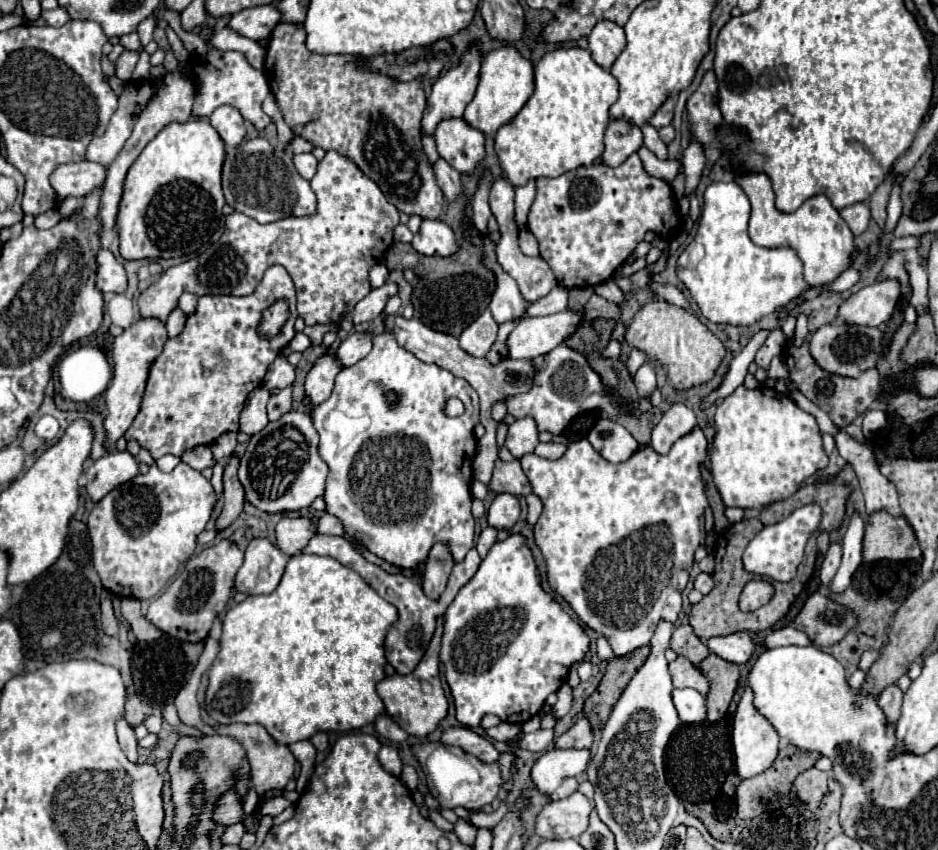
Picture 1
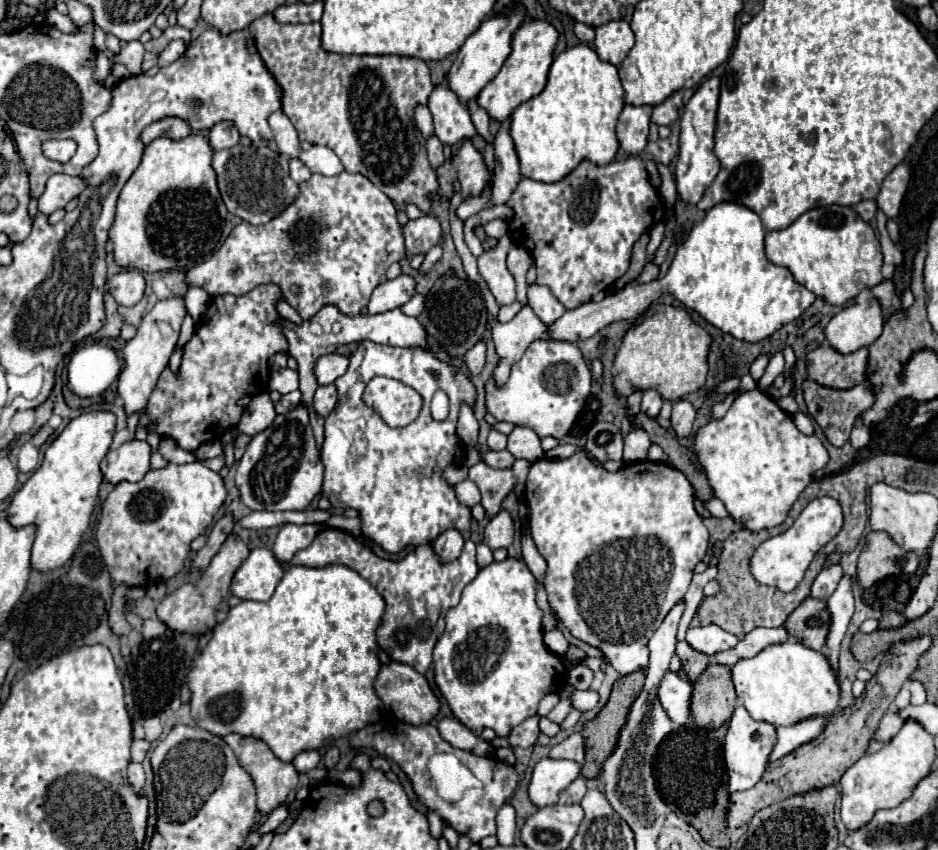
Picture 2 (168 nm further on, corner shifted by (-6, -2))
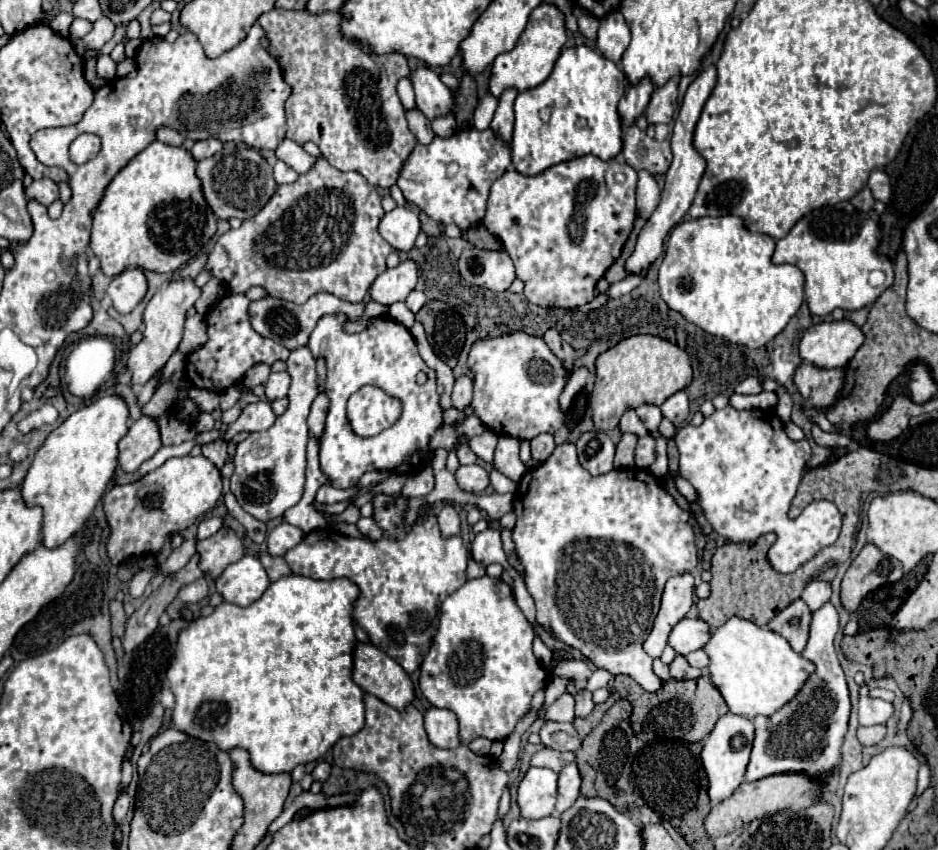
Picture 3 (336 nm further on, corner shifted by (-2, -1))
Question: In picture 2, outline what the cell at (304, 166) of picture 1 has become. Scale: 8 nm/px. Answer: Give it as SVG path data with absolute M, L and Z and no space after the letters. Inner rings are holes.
M291 160L289 168L291 168L291 178L293 178L297 184L309 180L309 176L311 176L309 168L305 168L305 164L301 164L301 160Z

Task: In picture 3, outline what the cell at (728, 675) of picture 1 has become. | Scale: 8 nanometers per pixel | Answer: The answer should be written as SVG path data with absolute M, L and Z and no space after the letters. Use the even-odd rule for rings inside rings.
M617 675L615 681L613 681L613 689L615 689L615 697L613 699L609 699L605 705L597 705L591 715L587 715L583 719L577 717L573 721L573 725L575 725L575 729L577 729L581 739L599 723L605 707L611 705L615 699L629 699L629 703L633 707L629 723L633 727L635 737L639 737L643 743L649 741L649 733L659 735L659 731L665 737L681 739L681 741L687 741L687 743L703 741L709 735L709 731L713 729L713 725L717 723L717 719L729 711L727 705L725 705L725 699L721 697L721 693L711 685L709 675L701 675L695 681L673 681L671 679L671 681L665 681L661 685L661 691L655 691L655 693L647 693L629 675Z

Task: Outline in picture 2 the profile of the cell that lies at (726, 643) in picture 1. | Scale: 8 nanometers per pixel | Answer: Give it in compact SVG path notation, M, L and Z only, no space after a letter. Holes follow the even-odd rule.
M715 624L709 626L697 626L697 628L689 628L687 630L687 638L685 638L695 650L707 654L707 656L715 656L717 652L723 650L731 650L737 646L739 638L721 630Z

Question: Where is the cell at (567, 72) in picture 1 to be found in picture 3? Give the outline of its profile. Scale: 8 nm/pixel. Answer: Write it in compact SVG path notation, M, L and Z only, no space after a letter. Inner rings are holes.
M569 47L561 51L549 79L515 99L515 129L511 139L513 165L523 175L537 175L561 161L595 155L613 159L623 147L621 117L617 103L625 89L623 71L591 47Z

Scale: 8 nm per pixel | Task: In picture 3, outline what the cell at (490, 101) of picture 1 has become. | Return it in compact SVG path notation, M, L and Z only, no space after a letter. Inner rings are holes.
M541 3L531 13L527 29L523 31L523 35L517 41L515 49L509 51L509 53L501 53L493 61L493 73L491 73L491 81L489 81L489 91L495 97L499 97L507 87L515 87L517 91L525 91L525 89L541 85L549 77L549 73L551 73L551 69L553 69L553 65L555 65L565 41L567 41L565 15L553 3Z

